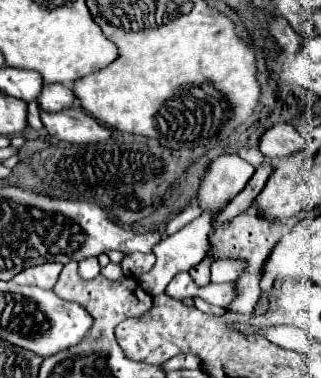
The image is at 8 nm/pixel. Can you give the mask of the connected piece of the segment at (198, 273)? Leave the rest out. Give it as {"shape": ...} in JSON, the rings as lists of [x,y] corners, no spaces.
{"shape":[[[211,245],[209,257],[205,257],[205,261],[201,261],[201,265],[195,265],[193,271],[189,271],[197,285],[207,285],[207,283],[209,283],[209,275],[211,275],[211,273],[209,273],[209,267],[211,267],[213,261],[215,261],[215,255],[213,255],[213,245]]]}

